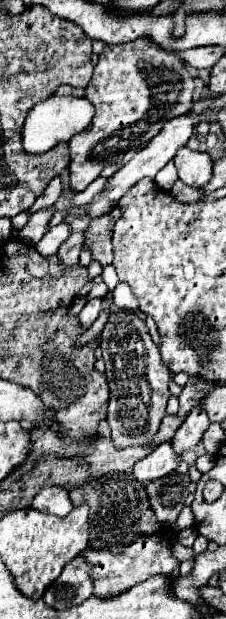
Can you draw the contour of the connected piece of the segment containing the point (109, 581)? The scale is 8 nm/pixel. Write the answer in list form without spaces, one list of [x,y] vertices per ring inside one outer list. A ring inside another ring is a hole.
[[[160,529],[152,535],[138,535],[130,545],[124,547],[122,553],[112,553],[108,549],[84,549],[82,557],[90,565],[90,575],[92,575],[92,585],[96,597],[112,597],[128,591],[134,583],[142,583],[144,579],[158,575],[158,573],[172,573],[178,567],[178,561],[172,557],[172,535],[168,529]],[[112,557],[112,561],[110,561]]]

